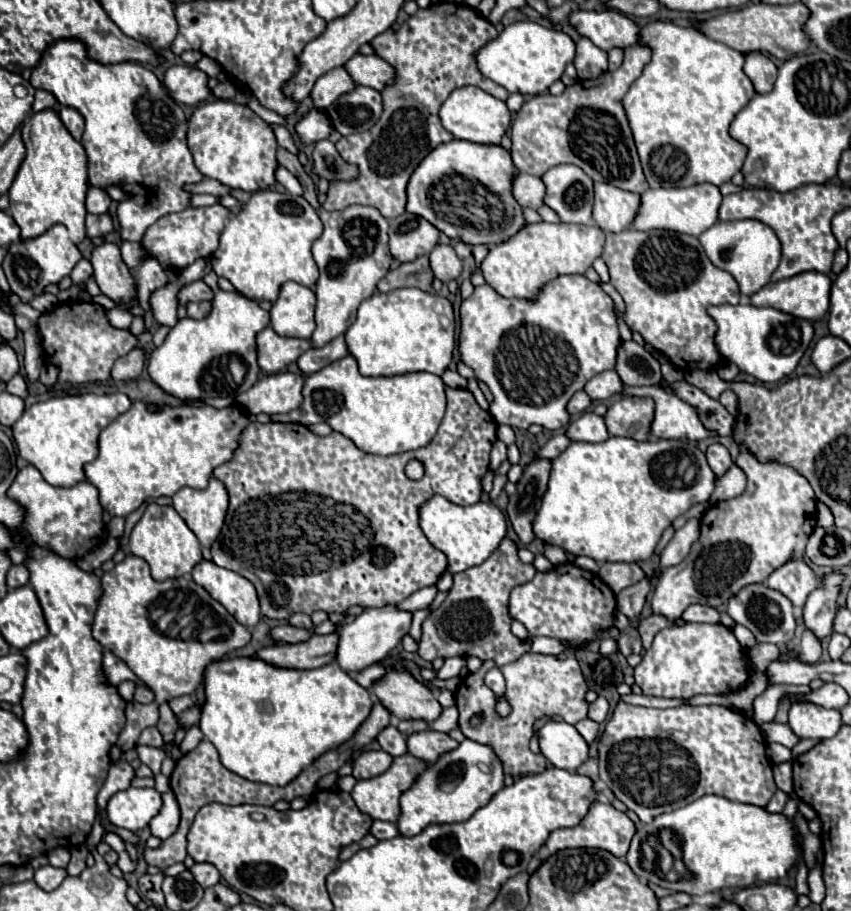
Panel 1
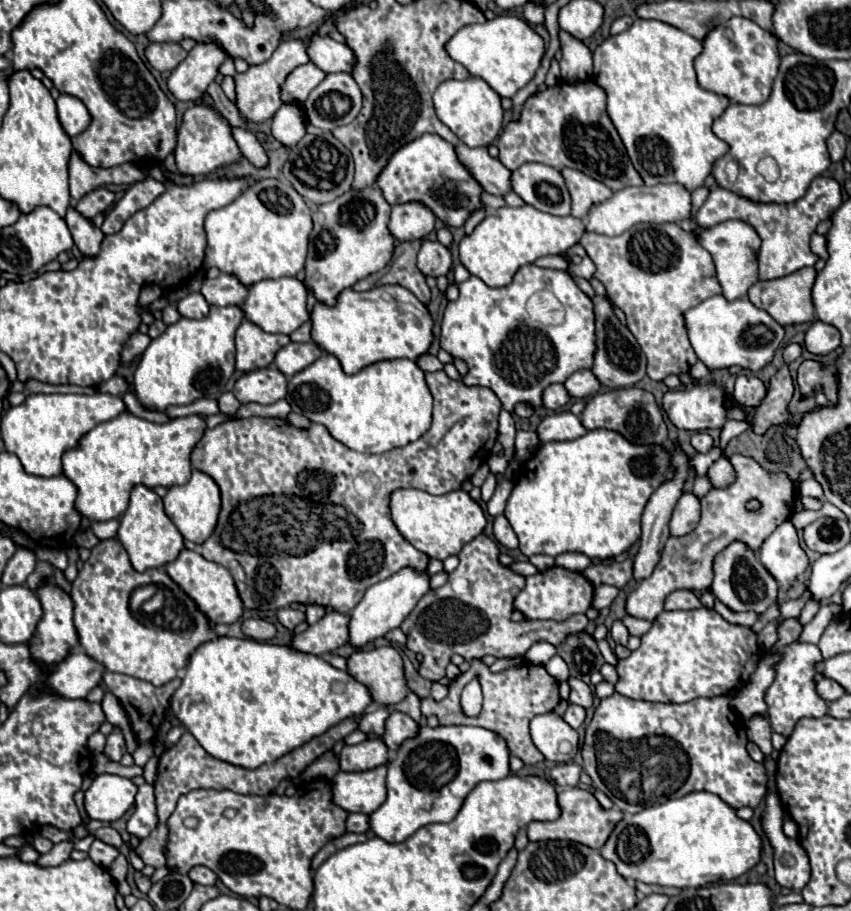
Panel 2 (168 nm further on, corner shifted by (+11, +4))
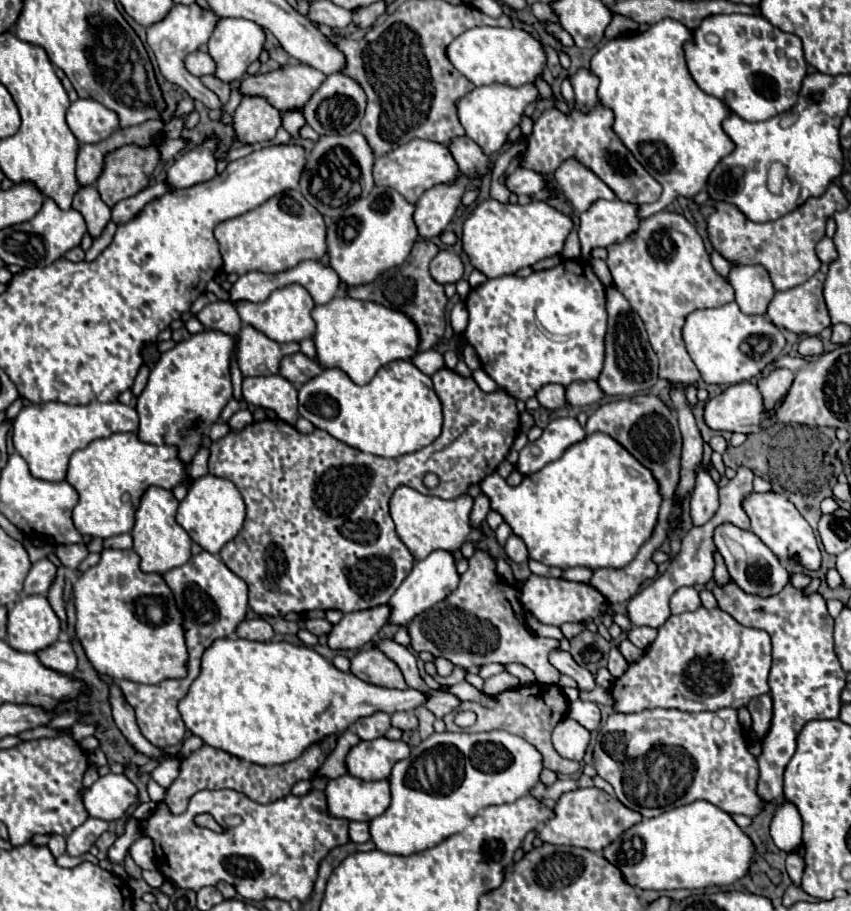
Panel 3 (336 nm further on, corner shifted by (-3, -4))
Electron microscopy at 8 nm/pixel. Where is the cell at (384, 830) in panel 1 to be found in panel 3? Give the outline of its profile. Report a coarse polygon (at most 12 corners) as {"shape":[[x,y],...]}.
{"shape":[[350,822],[350,840],[368,842],[370,824]]}

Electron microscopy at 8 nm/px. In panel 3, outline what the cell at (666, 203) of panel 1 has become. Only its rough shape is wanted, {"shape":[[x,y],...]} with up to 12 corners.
{"shape":[[598,200],[580,214],[582,258],[638,230],[638,204]]}

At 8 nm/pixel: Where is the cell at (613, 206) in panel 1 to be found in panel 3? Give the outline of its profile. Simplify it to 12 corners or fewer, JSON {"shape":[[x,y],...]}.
{"shape":[[576,160],[556,170],[556,182],[576,208],[616,200],[614,192]]}

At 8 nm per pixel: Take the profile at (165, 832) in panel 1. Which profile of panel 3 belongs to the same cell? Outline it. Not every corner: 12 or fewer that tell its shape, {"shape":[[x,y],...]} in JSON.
{"shape":[[140,836],[130,856],[144,870],[156,870],[154,842]]}

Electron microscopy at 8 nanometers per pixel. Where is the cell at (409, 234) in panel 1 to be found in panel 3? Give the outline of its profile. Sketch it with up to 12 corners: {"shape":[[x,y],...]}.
{"shape":[[466,176],[424,192],[414,224],[424,240],[446,230]]}

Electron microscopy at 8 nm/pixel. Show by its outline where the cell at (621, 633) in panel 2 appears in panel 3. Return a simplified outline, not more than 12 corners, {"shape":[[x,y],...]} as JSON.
{"shape":[[632,626],[628,640],[646,650],[656,638],[656,630]]}

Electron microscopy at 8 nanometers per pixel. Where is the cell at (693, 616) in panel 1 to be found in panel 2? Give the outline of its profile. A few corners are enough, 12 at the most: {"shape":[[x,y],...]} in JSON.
{"shape":[[674,590],[666,596],[664,610],[700,608],[692,590]]}

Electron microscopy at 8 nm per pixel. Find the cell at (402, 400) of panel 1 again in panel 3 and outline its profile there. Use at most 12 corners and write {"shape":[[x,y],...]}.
{"shape":[[406,360],[364,386],[326,368],[298,412],[384,458],[442,432],[432,380]]}

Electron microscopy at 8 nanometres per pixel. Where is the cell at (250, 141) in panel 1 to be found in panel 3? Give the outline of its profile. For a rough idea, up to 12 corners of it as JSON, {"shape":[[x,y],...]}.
{"shape":[[210,136],[168,170],[172,188],[190,188],[216,176],[220,138]]}

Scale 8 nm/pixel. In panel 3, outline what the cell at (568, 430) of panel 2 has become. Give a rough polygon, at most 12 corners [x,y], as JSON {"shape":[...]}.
{"shape":[[556,418],[520,450],[522,476],[558,460],[586,432],[576,418]]}

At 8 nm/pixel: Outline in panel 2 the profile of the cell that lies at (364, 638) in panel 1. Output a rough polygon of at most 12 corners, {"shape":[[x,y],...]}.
{"shape":[[412,566],[368,588],[350,612],[350,644],[398,628],[430,590]]}

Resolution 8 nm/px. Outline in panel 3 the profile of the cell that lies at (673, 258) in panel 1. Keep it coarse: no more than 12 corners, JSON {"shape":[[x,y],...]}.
{"shape":[[658,212],[608,250],[660,378],[696,384],[686,316],[734,300],[696,228]]}

